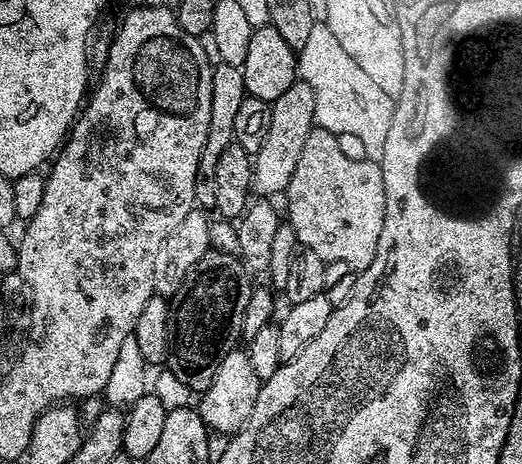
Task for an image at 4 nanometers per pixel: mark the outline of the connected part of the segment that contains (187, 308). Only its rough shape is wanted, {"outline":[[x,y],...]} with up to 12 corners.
{"outline":[[216,249],[172,298],[168,366],[201,392],[242,338],[252,278]]}

